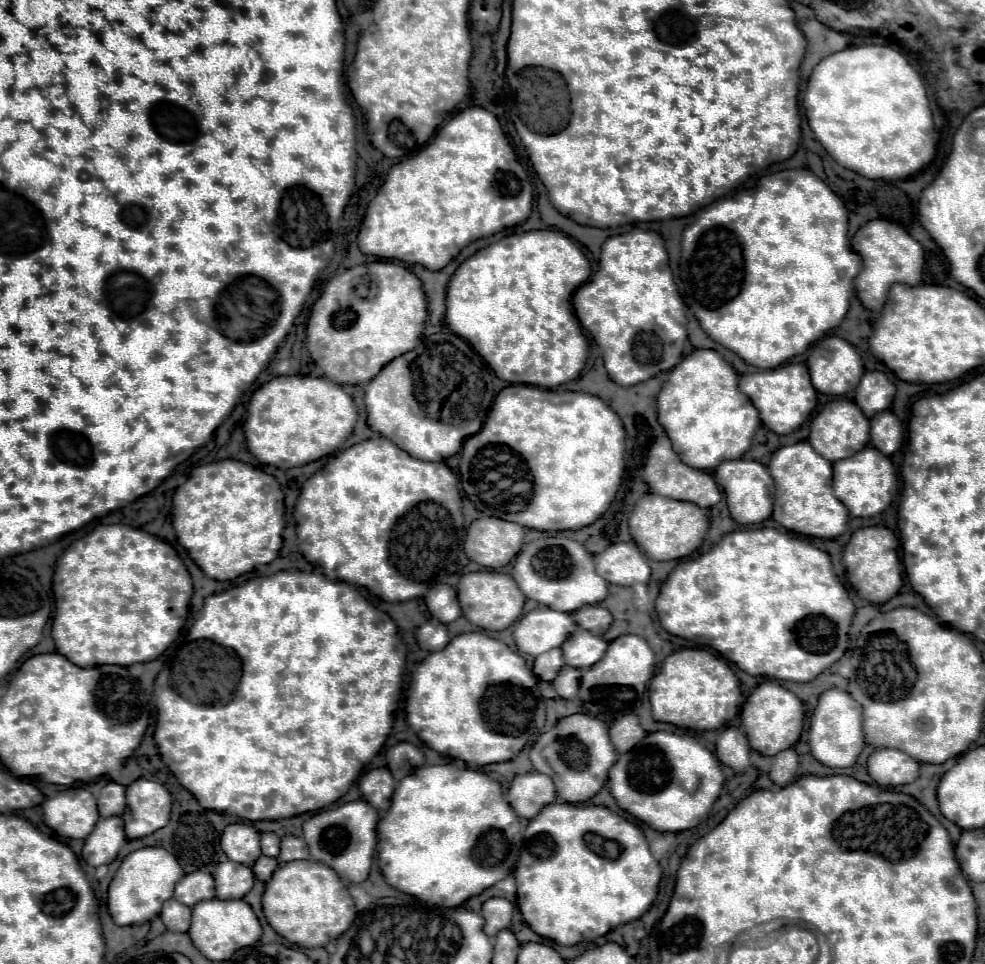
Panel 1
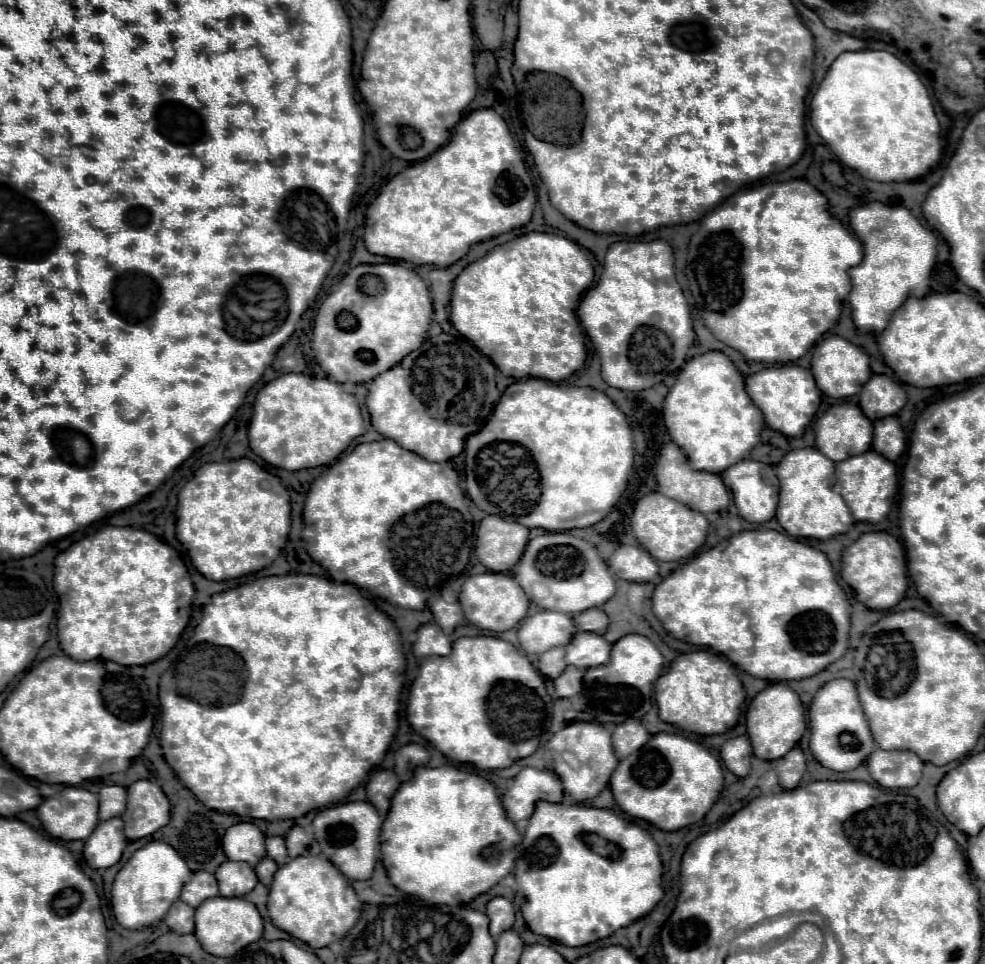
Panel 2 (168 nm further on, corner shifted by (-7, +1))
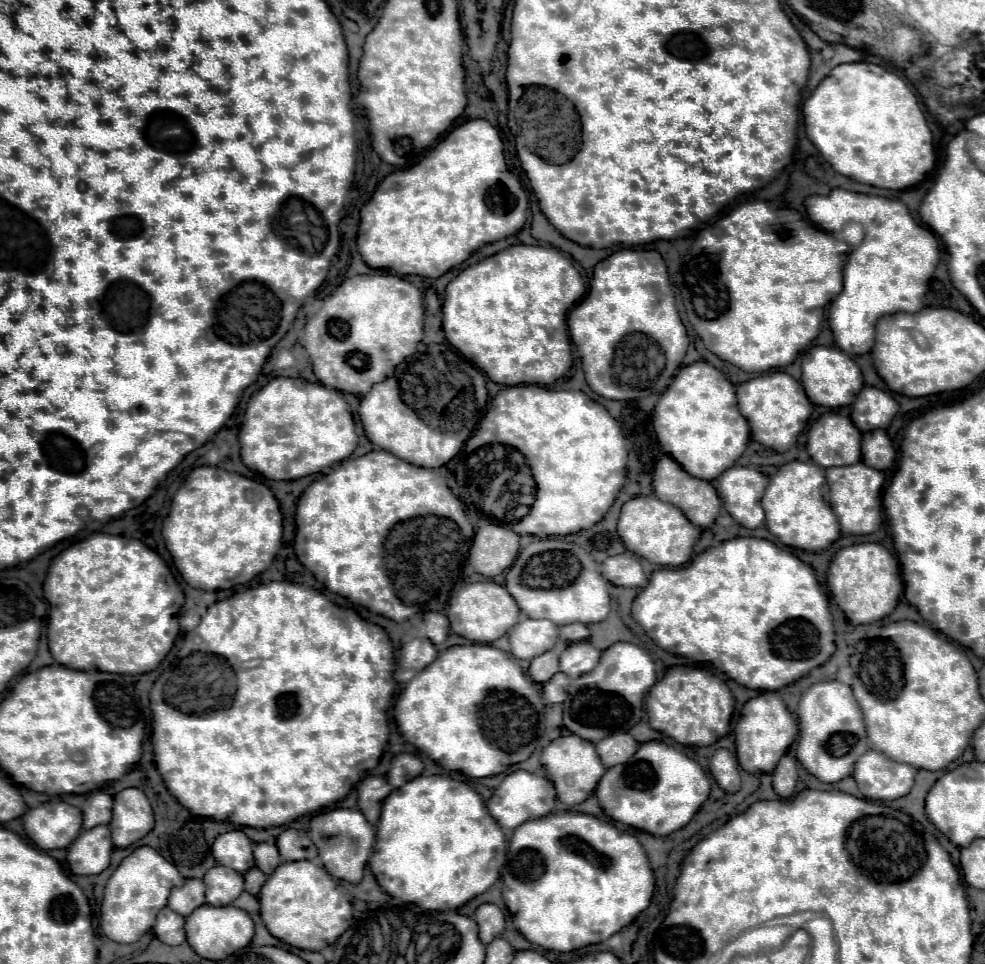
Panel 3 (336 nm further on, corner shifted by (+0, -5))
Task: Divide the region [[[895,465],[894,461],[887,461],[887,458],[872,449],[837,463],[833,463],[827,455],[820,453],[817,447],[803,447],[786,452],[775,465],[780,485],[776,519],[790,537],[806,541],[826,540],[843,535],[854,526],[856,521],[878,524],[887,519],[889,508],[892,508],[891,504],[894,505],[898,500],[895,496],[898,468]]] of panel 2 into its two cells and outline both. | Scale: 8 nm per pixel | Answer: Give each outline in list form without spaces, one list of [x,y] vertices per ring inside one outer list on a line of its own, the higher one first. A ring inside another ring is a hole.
[[[817,447],[786,452],[775,469],[780,485],[776,519],[790,537],[806,541],[826,540],[843,535],[854,526],[854,517],[846,502],[834,491],[836,463],[820,453]]]
[[[872,449],[836,463],[834,491],[843,497],[855,522],[878,524],[887,519],[891,504],[894,505],[898,500],[895,496],[898,468],[895,465],[894,461],[887,461],[887,458]]]

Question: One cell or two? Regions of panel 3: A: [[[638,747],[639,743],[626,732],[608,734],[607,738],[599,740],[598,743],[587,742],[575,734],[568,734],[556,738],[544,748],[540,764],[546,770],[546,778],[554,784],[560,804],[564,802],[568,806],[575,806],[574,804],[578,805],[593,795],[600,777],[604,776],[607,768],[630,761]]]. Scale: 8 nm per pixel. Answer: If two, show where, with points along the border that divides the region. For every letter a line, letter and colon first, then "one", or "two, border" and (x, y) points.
A: two, border (595, 743), (596, 755), (606, 768)

